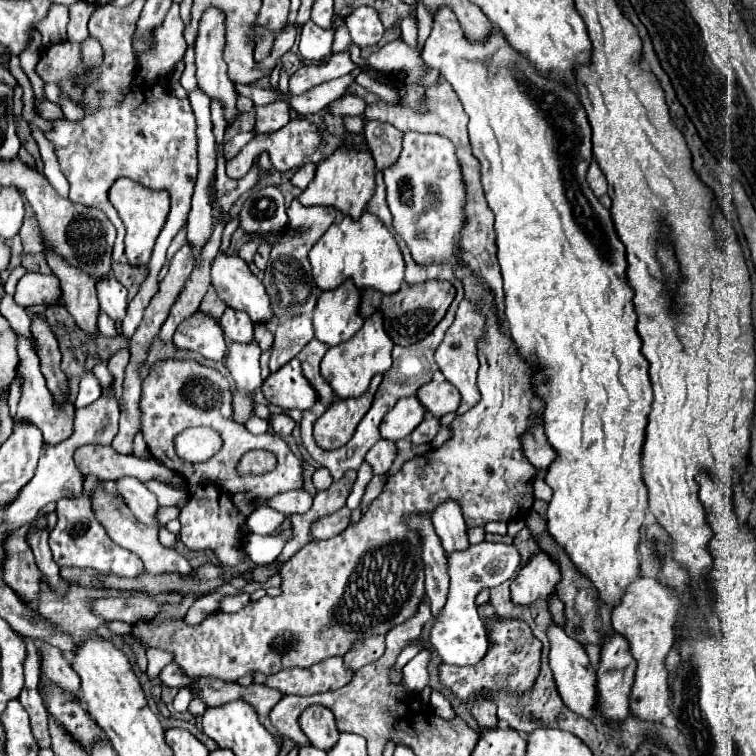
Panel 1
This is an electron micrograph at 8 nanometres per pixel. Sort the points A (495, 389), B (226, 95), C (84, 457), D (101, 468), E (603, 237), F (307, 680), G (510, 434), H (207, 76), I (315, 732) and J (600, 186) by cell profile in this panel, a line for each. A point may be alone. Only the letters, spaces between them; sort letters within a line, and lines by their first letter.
A G
B H
C D
E
F
I
J

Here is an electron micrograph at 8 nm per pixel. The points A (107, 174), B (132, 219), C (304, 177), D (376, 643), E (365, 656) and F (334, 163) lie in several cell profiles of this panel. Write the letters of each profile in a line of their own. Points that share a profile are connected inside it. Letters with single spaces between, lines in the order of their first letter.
A
B
C
D E
F

